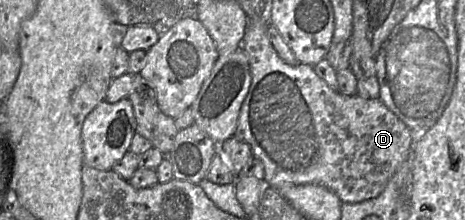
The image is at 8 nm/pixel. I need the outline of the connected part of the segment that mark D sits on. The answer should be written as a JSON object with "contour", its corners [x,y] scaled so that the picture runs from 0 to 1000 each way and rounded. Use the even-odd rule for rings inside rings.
{"contour":[[[566,73],[538,82],[518,191],[542,373],[516,495],[503,623],[533,650],[544,709],[563,732],[572,845],[600,859],[609,841],[690,841],[720,877],[733,918],[746,923],[811,895],[862,741],[886,723],[890,600],[815,445],[738,432],[714,409],[677,332],[671,295],[615,291],[574,168],[576,109],[578,86]]]}

